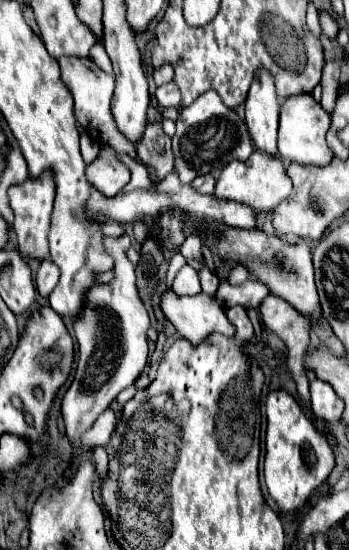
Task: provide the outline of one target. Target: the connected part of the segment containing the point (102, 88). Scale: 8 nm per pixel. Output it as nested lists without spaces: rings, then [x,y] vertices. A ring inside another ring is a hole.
[[[61,57],[59,59],[59,67],[61,67],[61,79],[65,81],[65,85],[69,87],[73,99],[75,99],[75,117],[77,121],[85,127],[87,135],[97,141],[99,145],[109,145],[115,151],[123,151],[127,153],[131,159],[141,161],[135,153],[135,147],[131,145],[129,139],[125,139],[125,135],[117,129],[113,115],[111,115],[111,93],[115,87],[115,79],[113,75],[107,75],[105,71],[101,71],[91,57]]]

